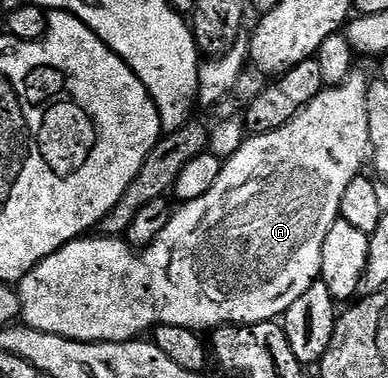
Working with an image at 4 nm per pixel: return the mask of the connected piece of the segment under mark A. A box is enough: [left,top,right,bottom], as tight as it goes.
[17,71,372,341]

